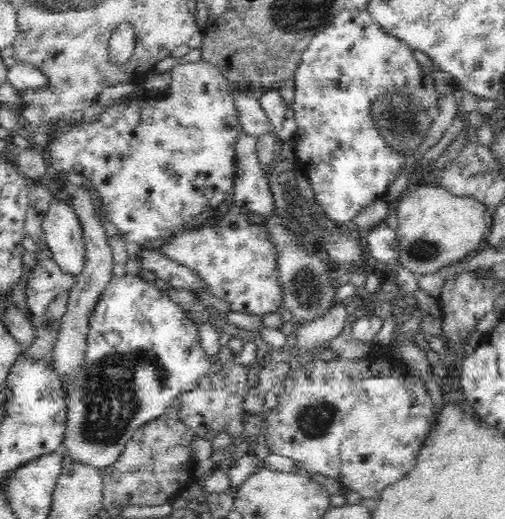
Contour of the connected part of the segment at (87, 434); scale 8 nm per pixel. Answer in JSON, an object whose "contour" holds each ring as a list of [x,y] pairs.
{"contour":[[[139,273],[113,274],[109,286],[101,294],[101,298],[99,298],[99,302],[95,306],[95,312],[91,316],[89,325],[91,325],[91,330],[89,331],[89,340],[87,340],[87,362],[83,364],[82,374],[79,376],[77,383],[71,385],[71,396],[69,396],[69,400],[66,400],[68,410],[67,430],[65,430],[66,434],[65,440],[63,440],[63,446],[65,446],[65,456],[69,456],[72,461],[91,465],[100,473],[103,473],[107,468],[111,468],[111,466],[117,464],[119,458],[121,458],[122,450],[125,448],[126,442],[129,442],[133,438],[136,430],[139,430],[139,427],[159,418],[168,406],[175,404],[174,398],[181,391],[192,389],[195,382],[201,376],[205,376],[205,374],[212,375],[214,372],[217,372],[217,366],[207,358],[197,334],[197,327],[190,317],[184,313],[184,310],[175,301],[171,300],[168,291],[153,286],[152,282],[145,281],[145,279],[141,278]]]}

